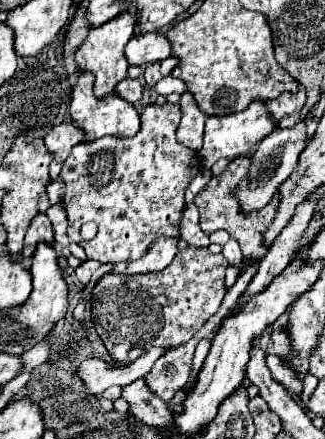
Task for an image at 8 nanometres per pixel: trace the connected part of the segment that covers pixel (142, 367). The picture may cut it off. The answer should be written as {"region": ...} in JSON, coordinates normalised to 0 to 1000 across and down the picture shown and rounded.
{"region":[[[474,795],[474,800],[449,800],[449,809],[431,809],[412,827],[388,831],[388,836],[363,836],[363,831],[332,831],[314,818],[265,818],[240,831],[234,841],[234,859],[258,872],[258,882],[271,886],[271,895],[302,900],[320,886],[345,882],[345,877],[388,877],[406,872],[412,863],[437,863],[462,836],[480,827],[480,818],[492,809],[505,809],[511,795]]]}

